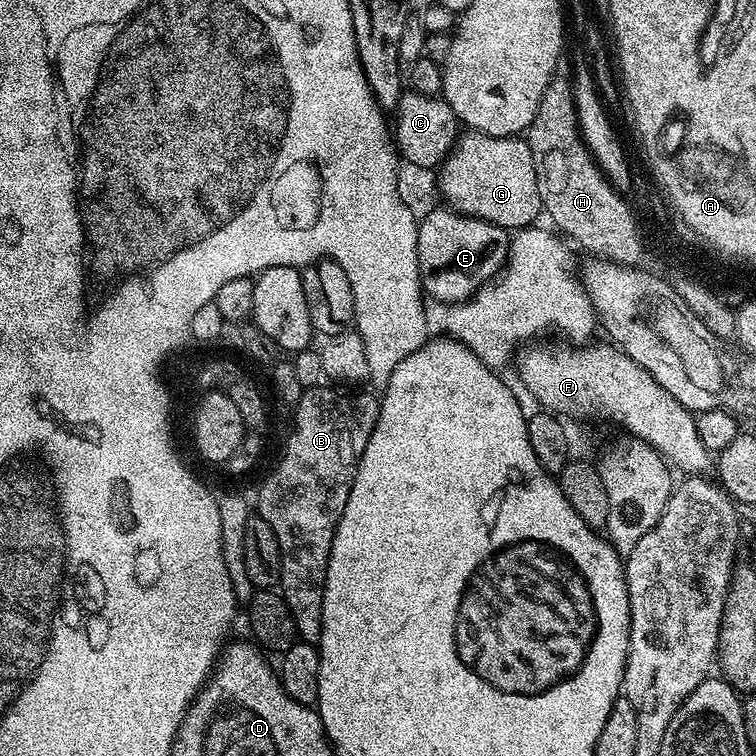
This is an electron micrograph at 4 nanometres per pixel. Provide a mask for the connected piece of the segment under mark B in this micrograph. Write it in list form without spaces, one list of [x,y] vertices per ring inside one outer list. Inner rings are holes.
[[[321,386],[305,388],[300,400],[294,406],[296,412],[296,429],[288,436],[288,445],[276,464],[276,469],[260,484],[260,493],[256,496],[258,514],[274,530],[274,538],[278,538],[280,547],[280,583],[279,591],[288,603],[290,614],[296,623],[296,635],[303,643],[319,645],[322,634],[322,598],[326,570],[330,558],[330,546],[334,542],[334,534],[338,530],[338,522],[342,518],[342,510],[346,510],[346,498],[350,498],[350,486],[354,486],[354,478],[358,470],[358,462],[362,458],[362,450],[366,450],[366,442],[370,442],[370,434],[376,425],[380,413],[380,400],[368,392],[339,392],[339,387]]]

